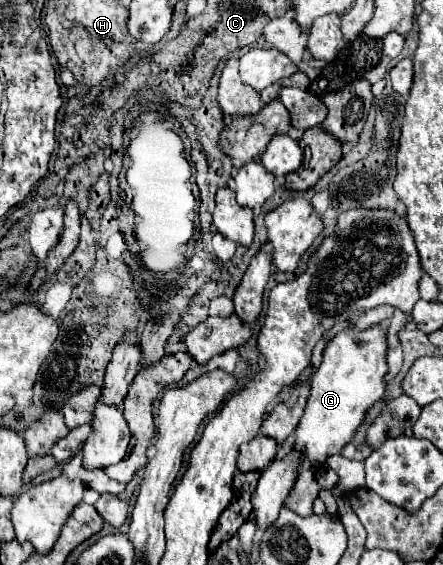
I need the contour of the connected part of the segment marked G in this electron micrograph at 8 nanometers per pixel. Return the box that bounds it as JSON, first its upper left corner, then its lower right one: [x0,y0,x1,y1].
[294,321,388,463]

